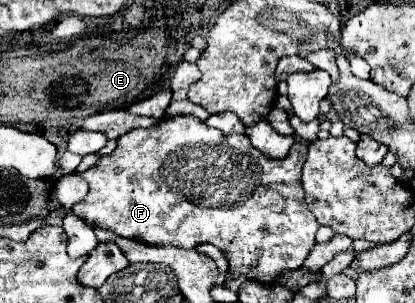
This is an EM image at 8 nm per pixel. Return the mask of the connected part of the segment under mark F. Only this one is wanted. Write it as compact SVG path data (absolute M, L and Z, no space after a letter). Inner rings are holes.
M194 116L162 118L156 126L136 128L122 136L112 154L100 158L92 168L82 172L82 178L90 184L90 192L84 200L74 204L72 210L86 222L98 220L98 224L106 224L106 228L114 228L114 232L122 232L122 236L138 236L138 240L146 240L146 244L178 244L178 248L196 248L202 242L216 244L228 256L232 278L244 274L250 280L272 284L278 280L280 272L300 268L316 244L318 222L306 208L300 180L306 154L308 144L296 142L286 158L272 160L254 148L246 134L222 134ZM194 144L222 144L222 148L238 148L238 152L246 152L246 156L258 160L258 188L254 188L254 196L250 196L250 224L246 224L246 204L234 204L234 208L202 208L202 204L194 204L194 200L186 200L186 196L178 196L178 192L166 188L166 180L162 180L162 164L166 164L166 156L178 152L178 148L194 148Z

